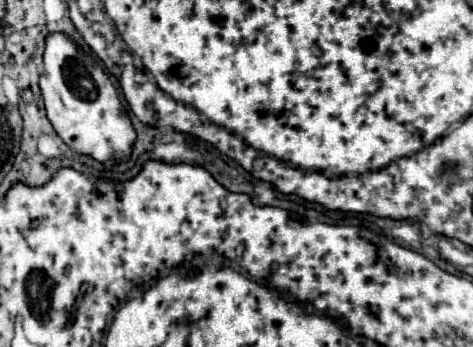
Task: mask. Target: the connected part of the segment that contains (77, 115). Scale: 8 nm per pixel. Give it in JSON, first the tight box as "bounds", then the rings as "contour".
{"bounds":[40,33,136,161],"contour":[[[50,33],[44,49],[44,71],[40,75],[40,91],[46,103],[50,123],[62,141],[96,161],[110,161],[118,153],[130,157],[136,139],[130,117],[120,103],[118,91],[96,61],[80,51],[80,47],[66,33]]]}

